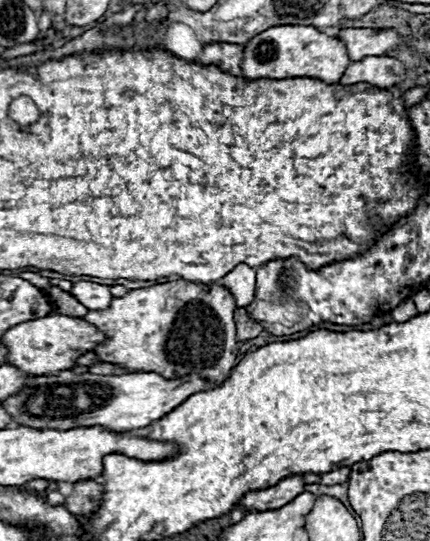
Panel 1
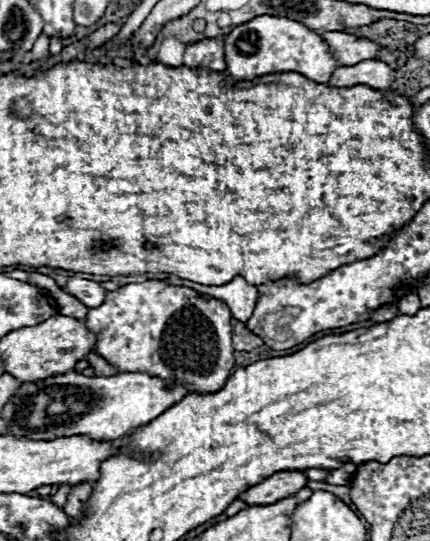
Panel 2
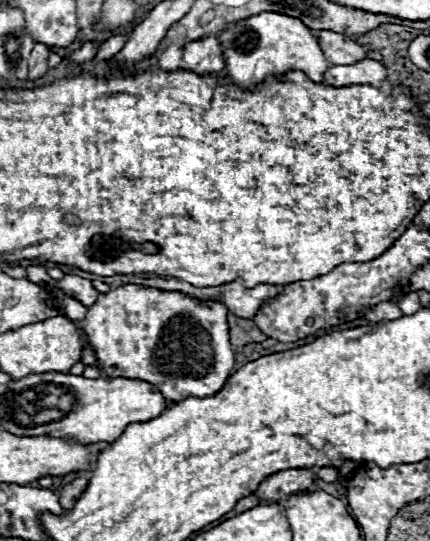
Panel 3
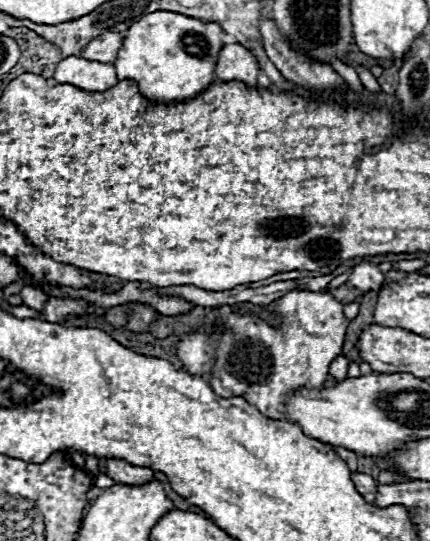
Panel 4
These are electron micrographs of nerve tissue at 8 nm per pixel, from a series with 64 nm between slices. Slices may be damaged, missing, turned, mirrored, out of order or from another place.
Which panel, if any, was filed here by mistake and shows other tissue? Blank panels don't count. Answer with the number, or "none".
none

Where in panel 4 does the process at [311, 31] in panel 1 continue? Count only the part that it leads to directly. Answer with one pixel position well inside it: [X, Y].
[171, 56]

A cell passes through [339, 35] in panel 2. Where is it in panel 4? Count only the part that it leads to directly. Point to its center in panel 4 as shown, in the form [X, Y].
[106, 47]

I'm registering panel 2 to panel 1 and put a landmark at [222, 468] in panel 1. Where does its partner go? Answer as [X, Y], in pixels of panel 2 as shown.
[214, 468]

